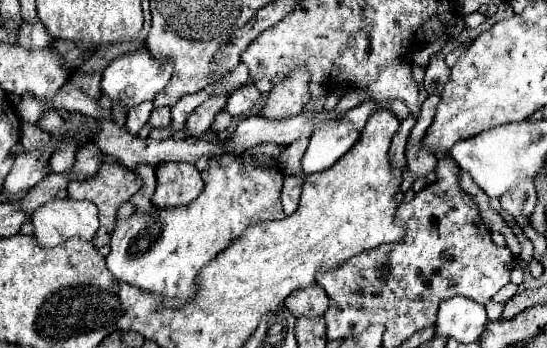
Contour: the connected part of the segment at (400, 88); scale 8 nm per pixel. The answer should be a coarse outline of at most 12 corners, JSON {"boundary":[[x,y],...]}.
{"boundary":[[394,60],[376,82],[368,100],[400,98],[420,118],[422,102],[408,62]]}

